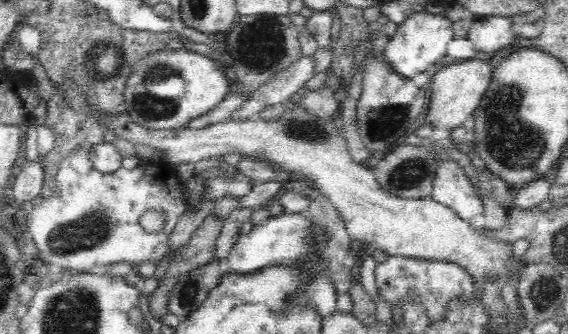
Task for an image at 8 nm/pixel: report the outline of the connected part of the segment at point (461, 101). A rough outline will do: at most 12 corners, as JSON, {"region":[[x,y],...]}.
{"region":[[496,61],[443,66],[430,81],[426,122],[450,131],[475,113]]}

